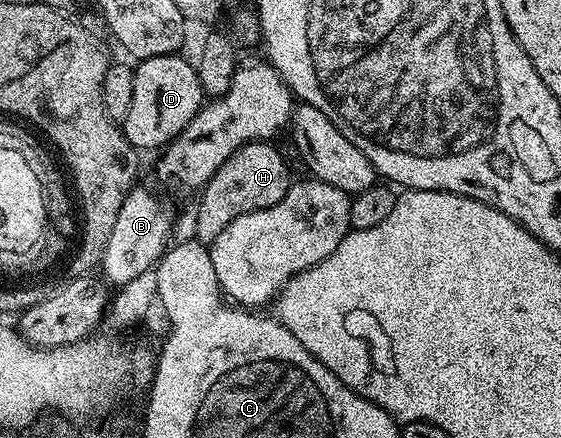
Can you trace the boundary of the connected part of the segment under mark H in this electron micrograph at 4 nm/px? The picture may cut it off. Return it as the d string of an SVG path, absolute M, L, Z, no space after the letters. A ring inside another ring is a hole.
M255 140L246 146L242 146L218 170L208 179L202 191L199 193L200 205L196 208L196 232L195 239L201 244L211 245L218 234L234 218L238 218L247 212L262 210L274 206L274 202L282 202L282 198L288 193L290 179L288 180L288 164L284 156L275 148L275 143L267 140Z

